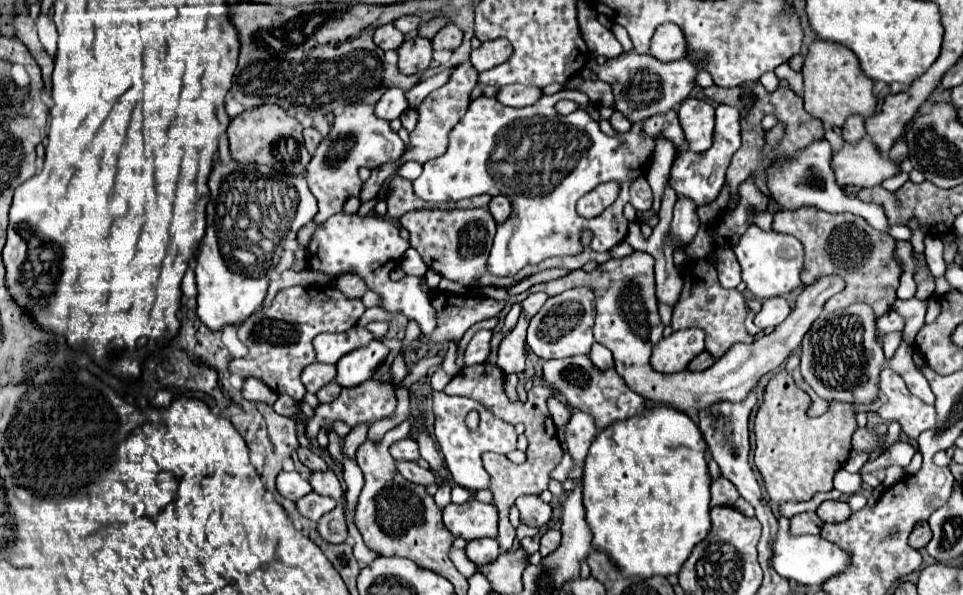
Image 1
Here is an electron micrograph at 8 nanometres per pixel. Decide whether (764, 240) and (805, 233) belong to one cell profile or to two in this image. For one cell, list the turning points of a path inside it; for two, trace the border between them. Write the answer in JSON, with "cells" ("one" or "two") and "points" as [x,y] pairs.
{"cells":"two","points":[[772,230],[777,231],[778,233],[793,235],[803,245],[804,266],[801,270],[802,284]]}

